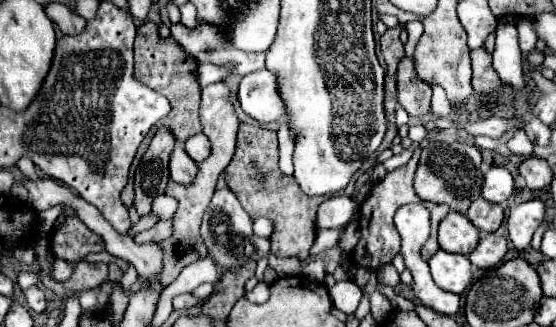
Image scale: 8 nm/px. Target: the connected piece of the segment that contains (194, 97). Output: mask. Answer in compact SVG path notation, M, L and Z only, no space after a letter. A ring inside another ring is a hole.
M146 21L144 25L138 27L136 41L134 41L134 79L140 81L142 85L154 89L156 93L164 95L172 111L164 117L170 119L170 129L176 131L178 141L186 141L188 137L196 135L200 131L200 119L198 119L198 105L200 105L200 87L196 81L196 61L194 57L188 57L172 37L160 39L158 35L158 25ZM176 69L176 71L172 71Z

